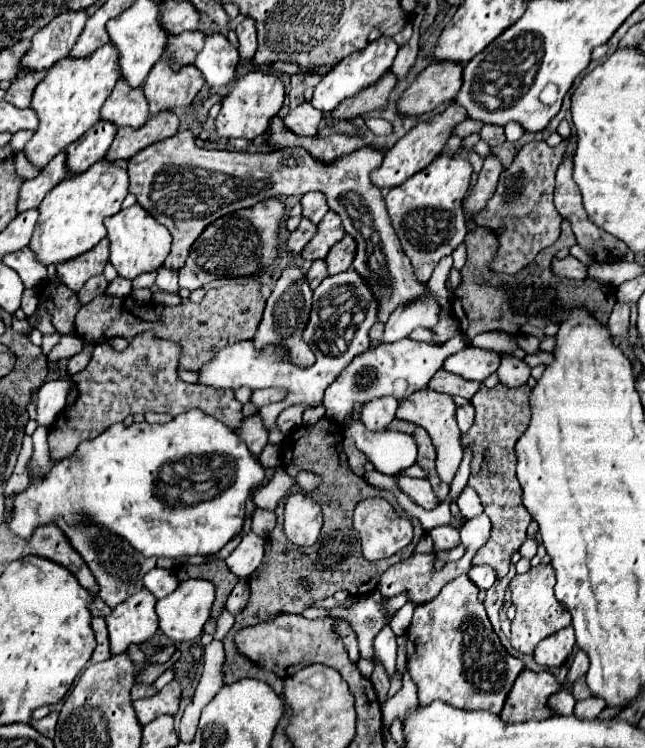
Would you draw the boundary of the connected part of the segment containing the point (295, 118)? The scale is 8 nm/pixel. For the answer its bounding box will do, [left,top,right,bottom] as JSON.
[284,102,322,136]

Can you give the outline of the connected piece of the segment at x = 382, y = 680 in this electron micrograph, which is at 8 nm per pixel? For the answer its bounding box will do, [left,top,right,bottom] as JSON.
[370,660,390,702]

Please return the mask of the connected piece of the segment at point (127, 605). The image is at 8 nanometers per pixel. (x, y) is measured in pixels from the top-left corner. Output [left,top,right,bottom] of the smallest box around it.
[106,588,158,654]

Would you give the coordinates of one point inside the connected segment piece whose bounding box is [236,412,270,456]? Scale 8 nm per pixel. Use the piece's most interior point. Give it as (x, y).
(252, 430)

